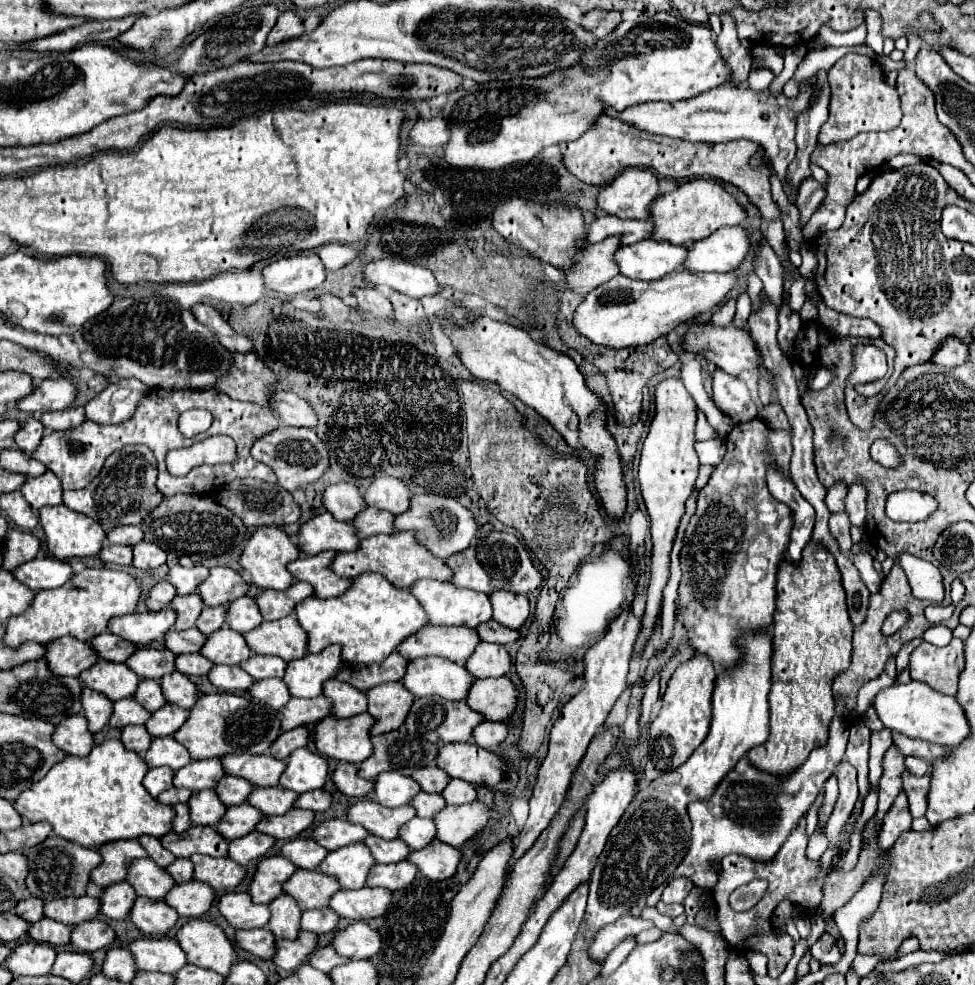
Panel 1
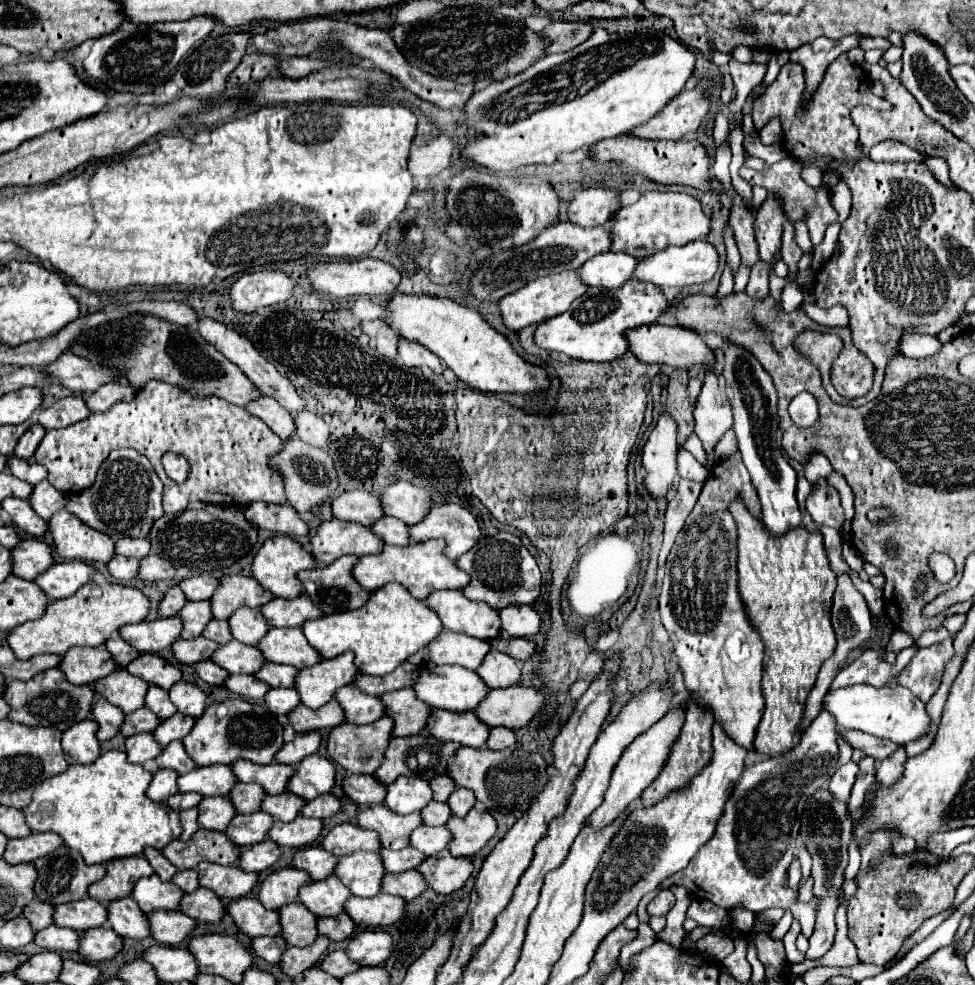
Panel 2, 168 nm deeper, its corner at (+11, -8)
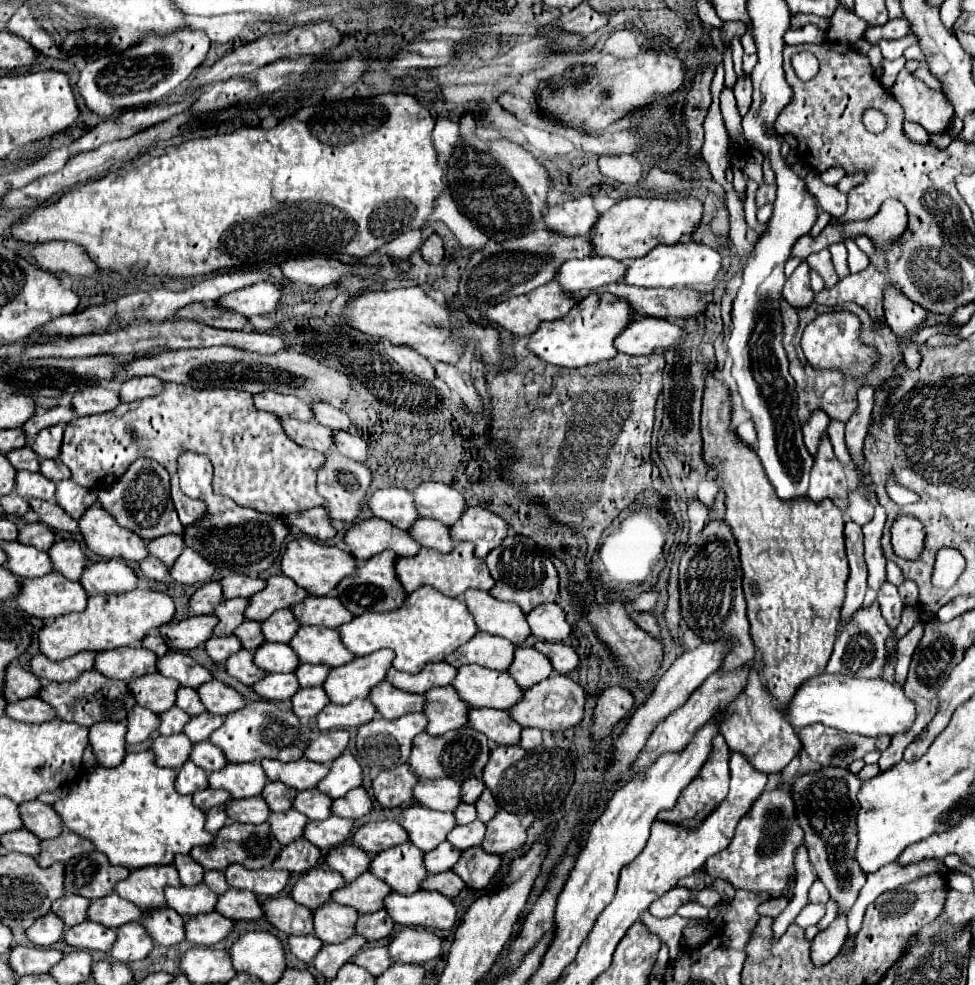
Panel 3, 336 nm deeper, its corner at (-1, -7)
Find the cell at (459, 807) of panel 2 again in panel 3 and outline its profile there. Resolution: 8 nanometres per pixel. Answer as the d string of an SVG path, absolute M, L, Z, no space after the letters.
M488 789L482 793L482 799L478 799L476 807L478 807L478 819L484 821L484 823L488 823L490 819L494 819L494 815L500 811L500 805L496 803L494 795Z

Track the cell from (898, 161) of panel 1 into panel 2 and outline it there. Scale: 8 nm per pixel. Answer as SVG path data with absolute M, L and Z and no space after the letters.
M898 142L876 144L870 150L870 158L874 162L888 162L888 164L892 164L892 162L922 162L924 160L912 148L906 148L904 144L898 144Z

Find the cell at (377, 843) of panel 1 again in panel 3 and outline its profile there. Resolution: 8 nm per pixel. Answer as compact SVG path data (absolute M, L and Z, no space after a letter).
M446 841L446 843L438 845L434 851L426 853L426 867L428 867L430 873L448 871L448 869L452 869L452 867L458 863L460 855L462 855L462 851L456 849L456 847L452 847L452 845Z

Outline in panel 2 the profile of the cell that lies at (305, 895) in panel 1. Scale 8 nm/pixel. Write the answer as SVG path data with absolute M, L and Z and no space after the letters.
M336 876L320 882L310 882L298 890L298 902L302 902L312 914L320 918L340 914L346 898L350 898L350 890L340 884Z

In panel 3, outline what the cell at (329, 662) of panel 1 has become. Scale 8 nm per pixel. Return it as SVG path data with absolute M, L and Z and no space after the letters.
M382 649L366 657L356 657L342 667L334 667L324 685L330 701L346 705L354 699L366 699L370 689L384 681L388 669L392 667L392 659L394 651Z

